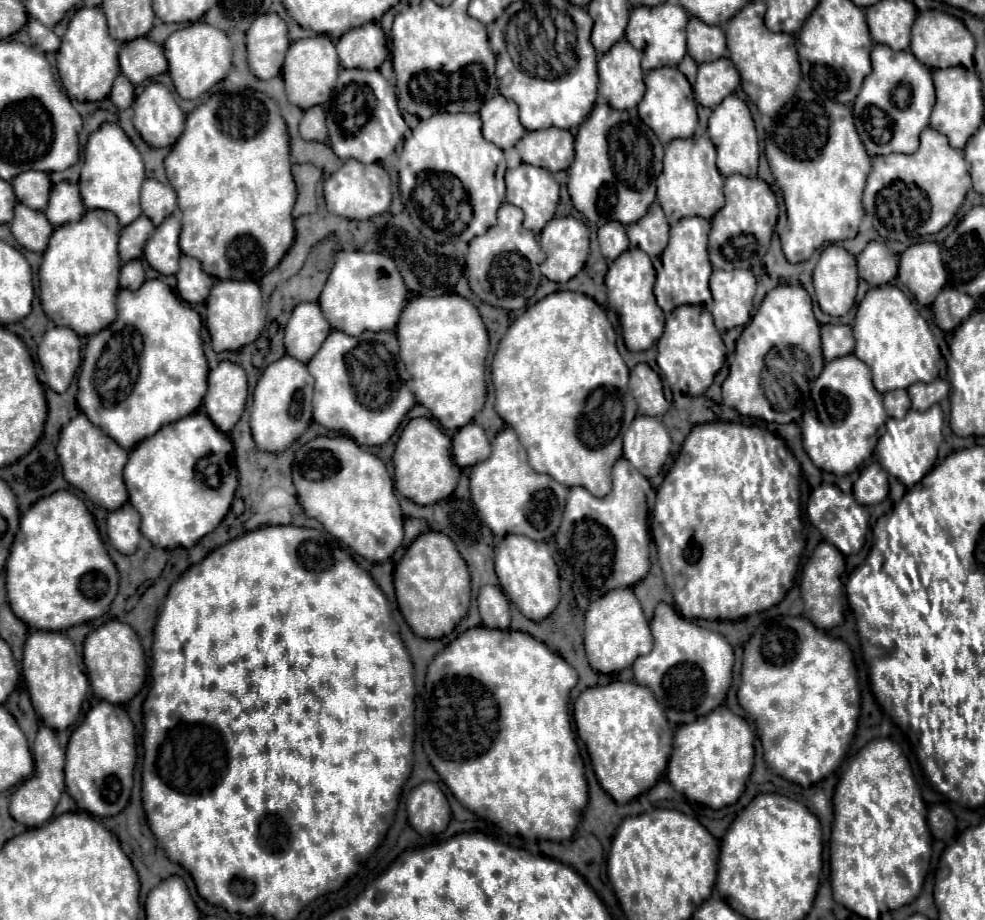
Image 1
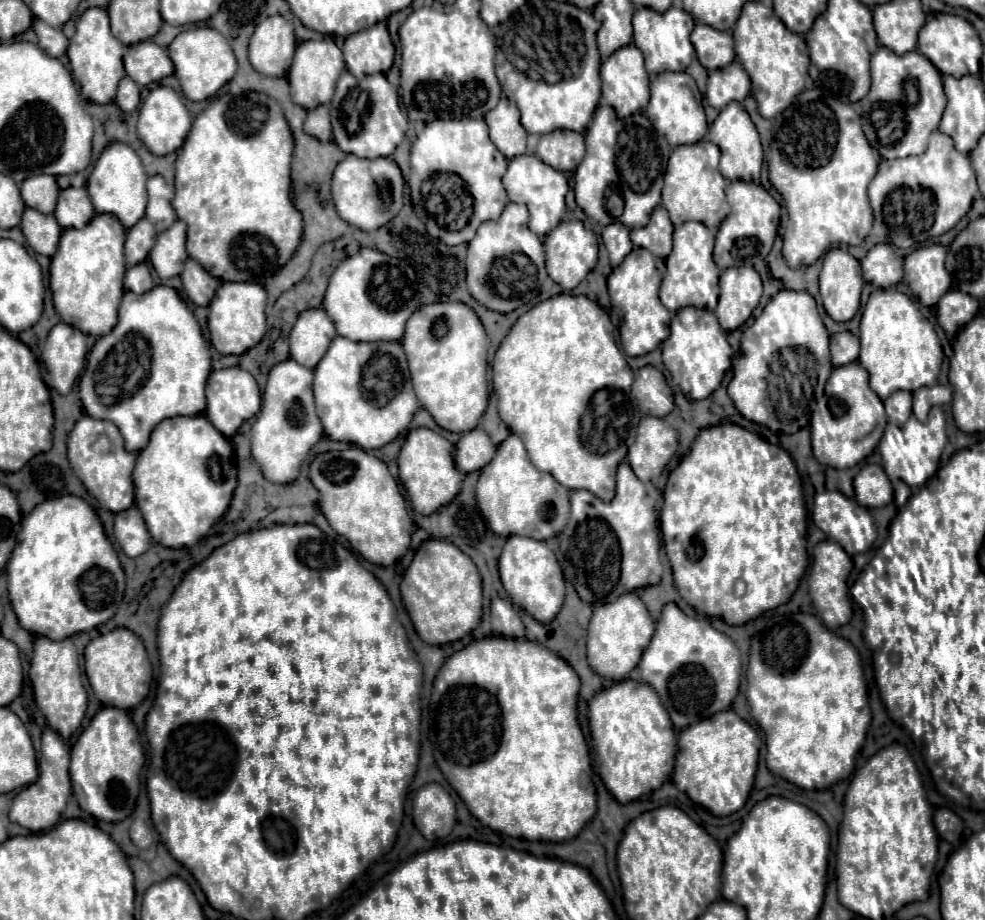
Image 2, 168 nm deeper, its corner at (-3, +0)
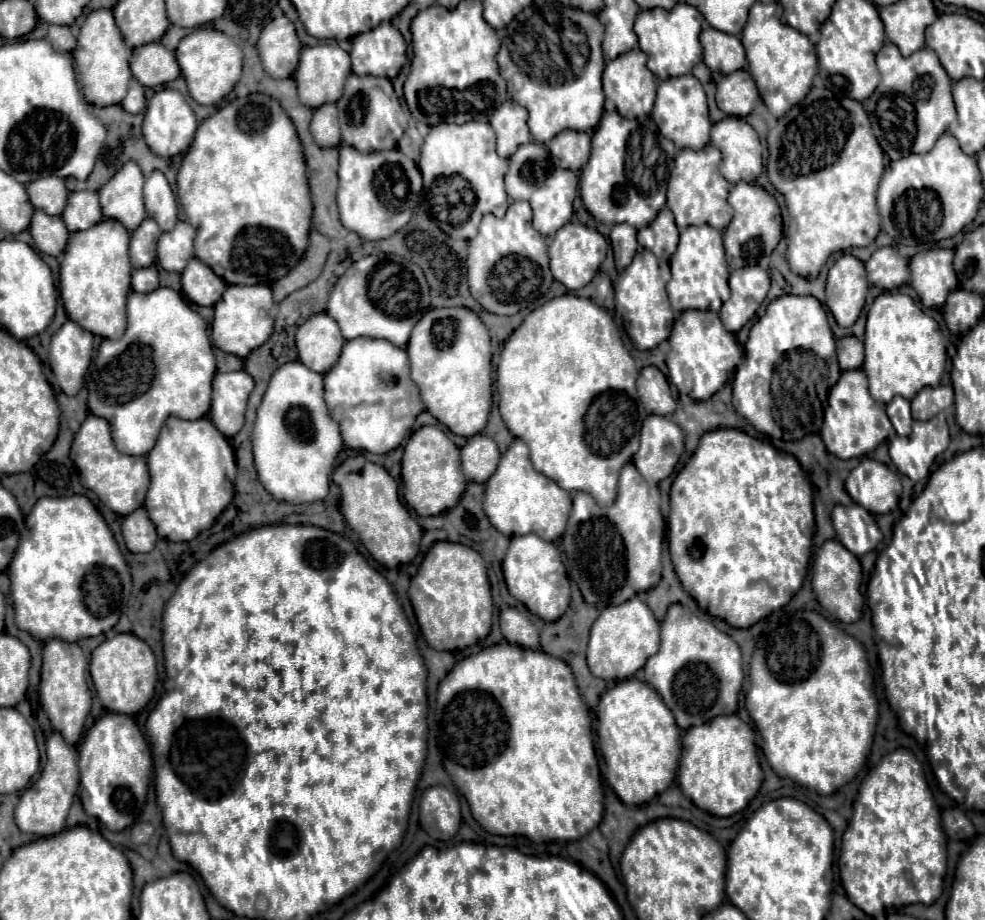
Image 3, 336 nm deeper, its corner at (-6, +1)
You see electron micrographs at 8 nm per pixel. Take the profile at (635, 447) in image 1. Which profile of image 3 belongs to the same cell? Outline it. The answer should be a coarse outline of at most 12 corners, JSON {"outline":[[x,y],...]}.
{"outline":[[649,415],[635,467],[649,483],[669,477],[683,453],[683,431]]}

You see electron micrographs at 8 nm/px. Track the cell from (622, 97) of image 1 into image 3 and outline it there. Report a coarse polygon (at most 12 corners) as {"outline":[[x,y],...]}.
{"outline":[[641,49],[607,63],[603,91],[621,117],[653,109],[657,81]]}

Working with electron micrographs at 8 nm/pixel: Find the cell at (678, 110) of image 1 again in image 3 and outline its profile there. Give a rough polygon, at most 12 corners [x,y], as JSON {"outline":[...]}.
{"outline":[[693,75],[659,81],[651,117],[677,149],[703,149],[711,121]]}

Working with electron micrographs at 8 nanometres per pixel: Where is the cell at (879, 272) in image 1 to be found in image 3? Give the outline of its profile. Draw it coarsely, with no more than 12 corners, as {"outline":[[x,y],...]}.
{"outline":[[895,247],[877,249],[865,267],[869,283],[897,289],[909,261]]}

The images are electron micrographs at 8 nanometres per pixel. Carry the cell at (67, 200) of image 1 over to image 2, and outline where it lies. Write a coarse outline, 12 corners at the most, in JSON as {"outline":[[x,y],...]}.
{"outline":[[66,188],[54,216],[62,228],[82,228],[92,218],[86,188]]}

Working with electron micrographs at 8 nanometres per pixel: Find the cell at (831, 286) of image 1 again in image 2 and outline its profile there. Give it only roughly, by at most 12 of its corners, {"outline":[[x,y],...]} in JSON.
{"outline":[[828,250],[820,294],[832,320],[858,312],[860,262]]}

